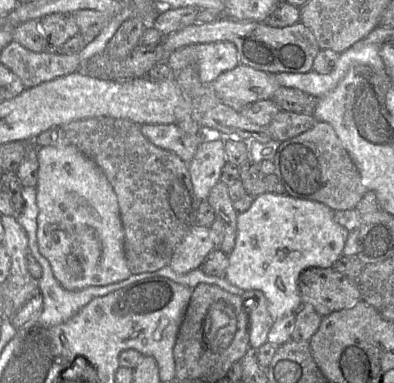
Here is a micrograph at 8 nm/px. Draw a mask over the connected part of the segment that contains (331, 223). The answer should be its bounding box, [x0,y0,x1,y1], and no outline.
[224,192,349,321]

